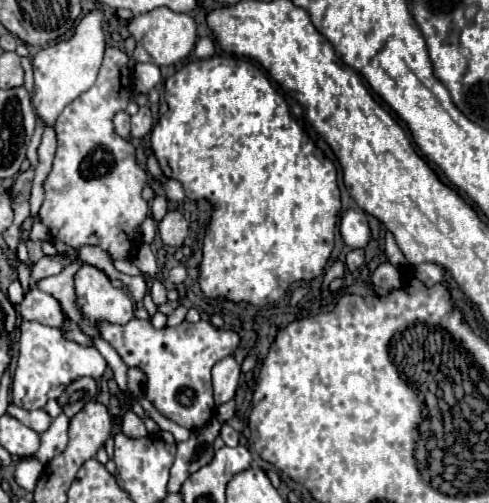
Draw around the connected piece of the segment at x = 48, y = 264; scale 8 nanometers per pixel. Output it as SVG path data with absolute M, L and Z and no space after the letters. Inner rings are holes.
M42 257L30 271L30 289L38 287L38 281L44 279L44 277L50 277L50 275L56 275L64 269L64 265L70 261L70 257Z

